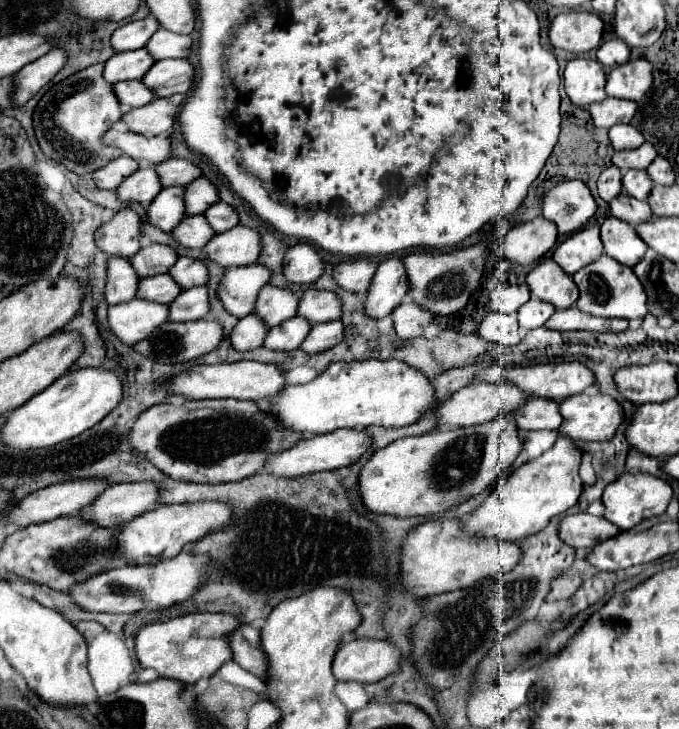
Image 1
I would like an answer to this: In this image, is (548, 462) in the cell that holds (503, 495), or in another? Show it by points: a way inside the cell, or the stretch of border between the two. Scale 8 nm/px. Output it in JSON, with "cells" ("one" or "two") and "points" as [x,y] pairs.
{"cells":"one","points":[[526,478]]}

